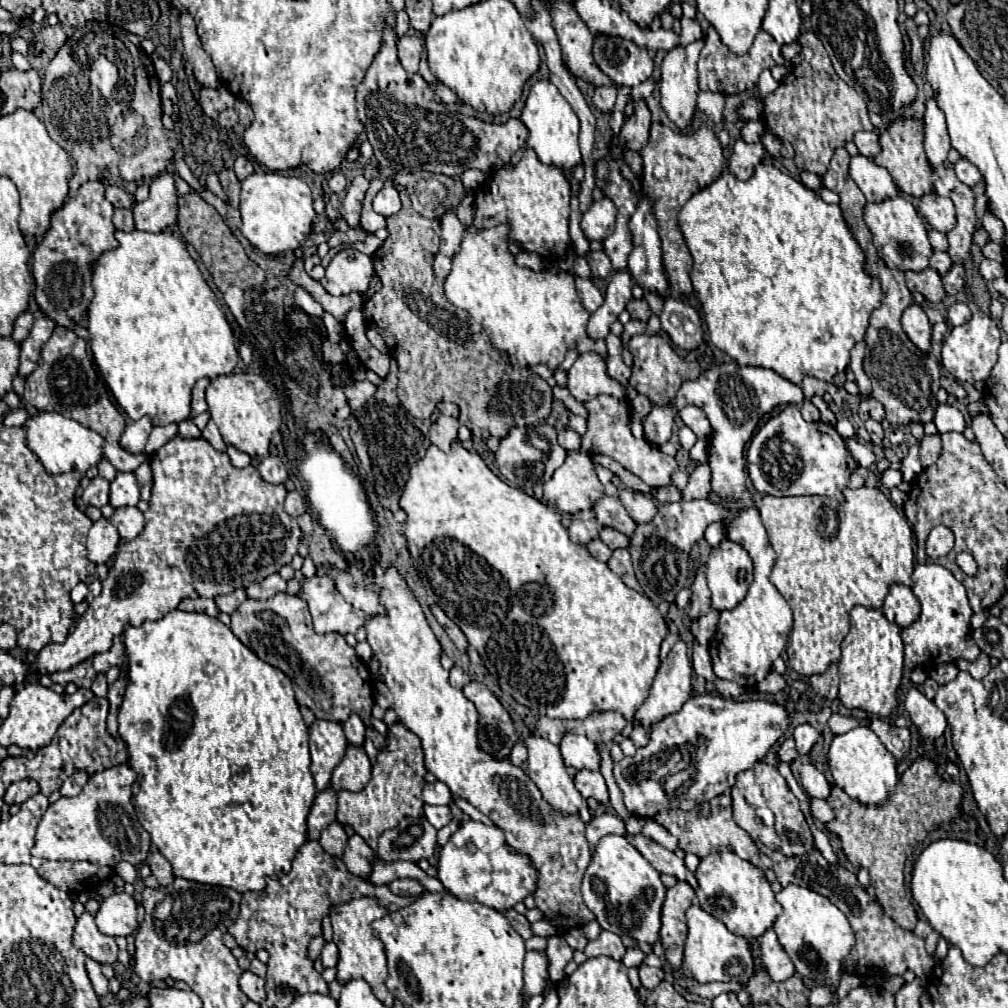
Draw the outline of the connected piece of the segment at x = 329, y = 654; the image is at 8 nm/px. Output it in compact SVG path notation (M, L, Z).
M286 592L276 594L270 600L246 600L232 614L232 632L242 644L246 644L260 660L274 668L280 668L296 686L296 700L300 706L310 708L316 718L346 722L350 714L358 714L366 726L370 726L374 692L370 688L370 672L366 664L356 656L354 648L338 632L316 634L306 602L300 596Z

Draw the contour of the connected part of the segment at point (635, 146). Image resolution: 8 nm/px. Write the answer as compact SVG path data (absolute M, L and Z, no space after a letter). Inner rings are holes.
M632 98L634 114L626 120L622 126L618 138L628 150L640 152L648 142L648 130L650 130L650 110L646 106L644 98Z

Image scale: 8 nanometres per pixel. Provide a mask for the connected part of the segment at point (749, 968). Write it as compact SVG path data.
M692 904L686 910L686 918L688 918L688 938L684 948L684 968L688 968L694 980L698 980L700 984L714 980L744 984L754 974L752 952L742 936L732 934L720 920L704 912L698 904Z

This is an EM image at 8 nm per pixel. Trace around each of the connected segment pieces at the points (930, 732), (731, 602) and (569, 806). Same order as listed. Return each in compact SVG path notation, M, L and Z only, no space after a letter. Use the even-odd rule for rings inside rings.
M910 688L906 696L906 710L912 718L912 724L918 728L918 734L924 740L936 740L946 730L946 716L934 706L918 688Z
M724 538L718 546L714 546L706 564L712 608L730 610L740 604L748 590L750 572L752 560L740 544Z
M530 734L530 738L524 740L526 742L526 748L528 748L528 776L532 778L532 782L538 786L538 790L542 792L544 800L554 808L558 810L562 816L572 816L572 814L578 814L584 806L586 806L586 800L580 796L580 792L574 788L574 782L572 778L568 776L566 772L566 766L564 766L564 760L562 760L562 754L560 754L560 748L550 744L548 740L540 738L538 734Z

